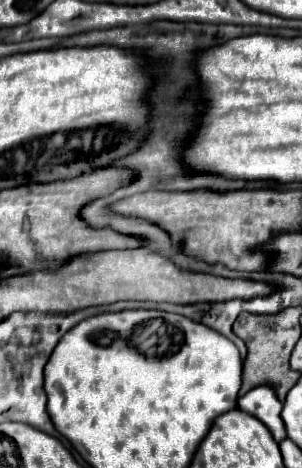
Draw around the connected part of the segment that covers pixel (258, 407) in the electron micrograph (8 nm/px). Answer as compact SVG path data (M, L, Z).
M268 386L252 388L248 394L244 394L238 400L238 408L256 416L260 422L264 422L268 426L268 430L272 432L276 442L282 442L286 438L286 428L284 428L284 422L280 418L282 404L276 398L272 388L268 388Z

